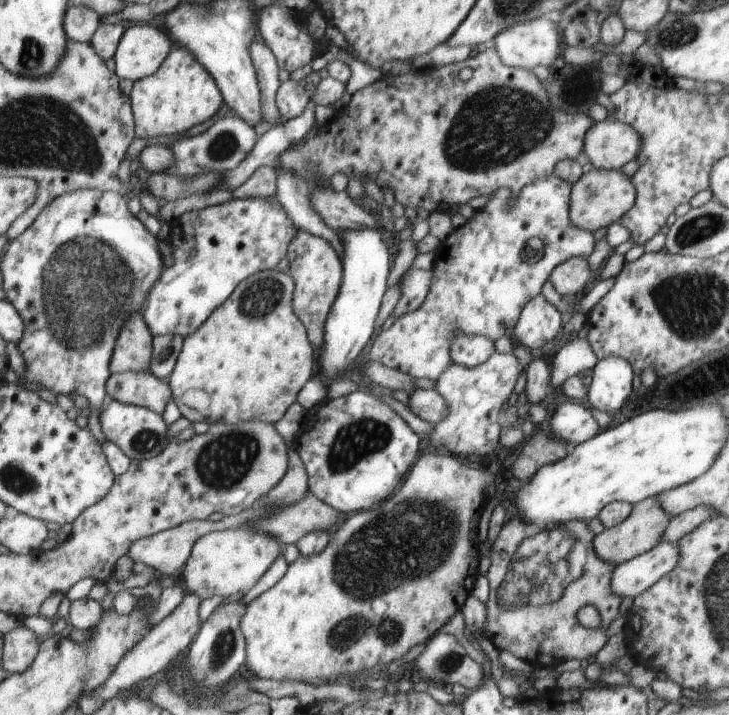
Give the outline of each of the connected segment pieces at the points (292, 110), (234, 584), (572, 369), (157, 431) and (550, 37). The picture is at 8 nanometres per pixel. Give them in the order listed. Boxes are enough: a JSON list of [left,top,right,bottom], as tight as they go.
[[275,79,310,120],[184,528,285,599],[551,335,598,389],[101,400,173,461],[491,16,564,71]]

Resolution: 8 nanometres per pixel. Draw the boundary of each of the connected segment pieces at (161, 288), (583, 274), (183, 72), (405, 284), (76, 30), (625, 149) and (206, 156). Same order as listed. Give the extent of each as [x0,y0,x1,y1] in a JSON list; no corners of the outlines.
[[141,198,298,338],[549,257,592,297],[130,47,223,138],[392,267,433,320],[65,5,100,43],[585,118,642,170],[167,111,258,176]]

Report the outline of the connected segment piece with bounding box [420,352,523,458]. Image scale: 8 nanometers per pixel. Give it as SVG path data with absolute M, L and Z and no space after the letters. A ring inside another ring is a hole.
M495 352L486 362L466 368L462 364L452 362L438 377L434 389L446 400L448 414L431 424L433 430L429 435L420 437L428 440L439 451L445 451L463 456L489 456L500 445L502 427L498 422L498 414L506 409L510 395L516 385L516 380L522 372L522 364L514 353L504 354Z

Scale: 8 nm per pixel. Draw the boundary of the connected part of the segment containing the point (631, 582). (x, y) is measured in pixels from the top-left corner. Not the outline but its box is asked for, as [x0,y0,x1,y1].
[610,541,678,598]

